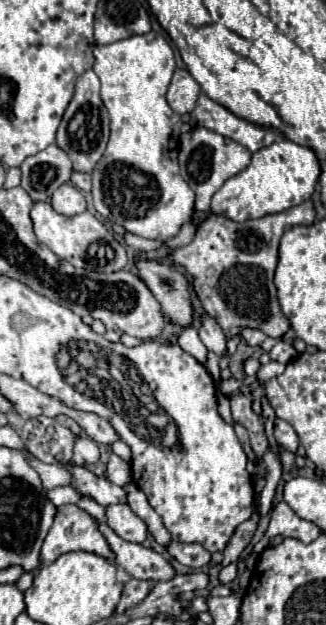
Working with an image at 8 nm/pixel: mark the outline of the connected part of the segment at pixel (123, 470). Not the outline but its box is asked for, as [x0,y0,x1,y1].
[107,454,131,486]

